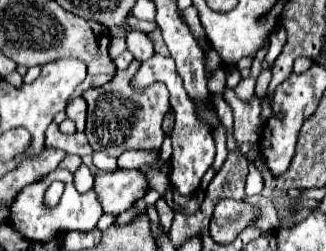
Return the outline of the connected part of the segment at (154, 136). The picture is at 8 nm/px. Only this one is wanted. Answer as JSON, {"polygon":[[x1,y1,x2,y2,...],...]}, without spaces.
{"polygon":[[134,59,126,71,116,71,116,77,110,83,84,91,84,99,88,101,86,137,94,151,120,157,128,149,160,149,164,139,162,119,170,109,168,89,160,81,142,91,134,89,132,79,138,69,140,61]]}

